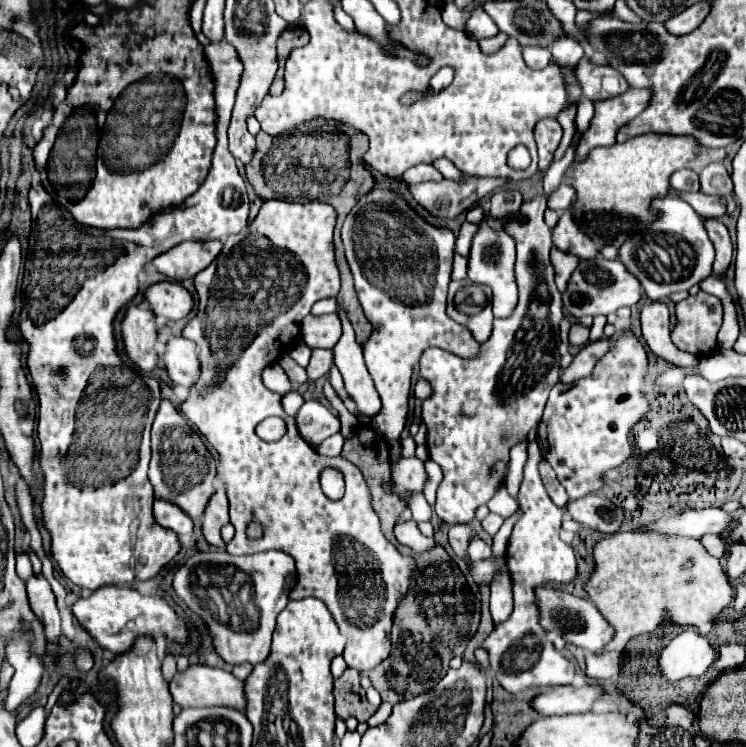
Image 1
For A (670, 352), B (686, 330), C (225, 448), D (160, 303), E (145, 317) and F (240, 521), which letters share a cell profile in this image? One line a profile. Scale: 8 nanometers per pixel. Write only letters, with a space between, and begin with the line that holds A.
A
B
C F
D
E

